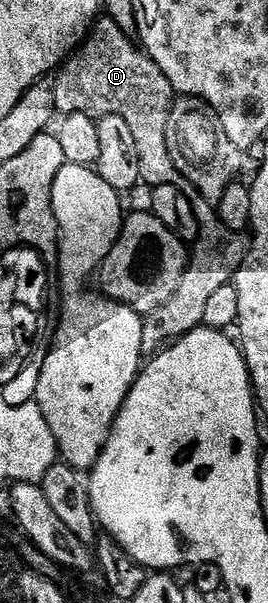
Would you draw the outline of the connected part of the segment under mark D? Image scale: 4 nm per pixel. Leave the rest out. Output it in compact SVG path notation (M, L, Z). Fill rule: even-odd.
M104 16L95 23L88 37L59 67L52 82L52 91L54 104L61 115L91 114L97 119L122 116L138 148L141 183L145 187L148 185L148 188L178 188L182 196L190 200L190 208L194 208L194 216L200 225L200 237L191 247L182 284L178 284L178 292L174 292L166 304L143 315L142 344L145 351L159 351L204 325L206 303L212 299L217 288L229 285L235 279L238 268L248 255L249 239L243 233L226 228L217 207L207 202L202 192L198 192L198 188L194 188L194 184L190 184L190 180L186 180L182 172L174 168L174 160L170 160L170 152L166 148L166 120L170 120L174 101L170 80L166 80L162 68L158 68L152 57L137 45L133 35L122 32L112 18Z

